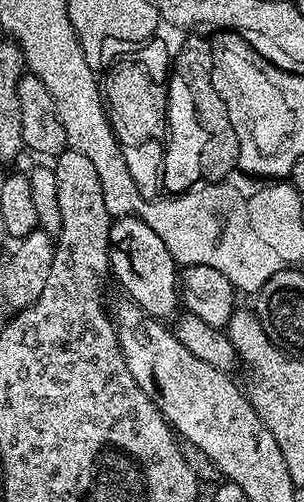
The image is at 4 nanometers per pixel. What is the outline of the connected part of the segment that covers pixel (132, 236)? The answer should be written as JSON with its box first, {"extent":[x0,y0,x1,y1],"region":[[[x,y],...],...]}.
{"extent":[109,214,180,321],"region":[[[134,214],[116,218],[109,229],[110,274],[127,290],[126,298],[138,305],[146,315],[160,321],[167,321],[176,314],[175,306],[180,306],[179,271],[175,258],[165,249],[165,241],[144,219]]]}

